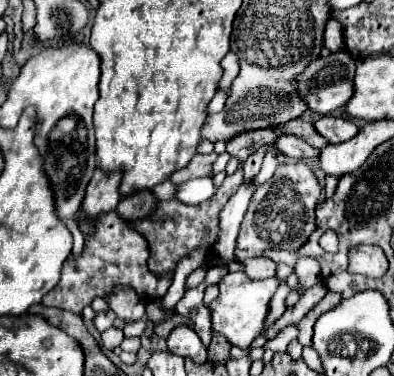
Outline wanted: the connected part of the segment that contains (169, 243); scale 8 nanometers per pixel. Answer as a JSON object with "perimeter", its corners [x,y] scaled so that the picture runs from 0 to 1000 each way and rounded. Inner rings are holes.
{"perimeter":[[[607,434],[612,444],[591,460],[576,465],[566,492],[556,497],[551,519],[536,535],[520,535],[510,545],[464,545],[444,529],[434,535],[398,535],[398,556],[388,561],[388,577],[368,577],[368,582],[348,582],[332,588],[338,609],[348,609],[368,641],[378,646],[378,710],[388,726],[434,726],[449,705],[449,694],[459,684],[470,684],[485,662],[505,657],[505,652],[546,652],[551,641],[551,620],[556,620],[556,561],[566,556],[566,545],[581,535],[581,524],[607,503],[607,492],[617,487],[617,434]]]}

